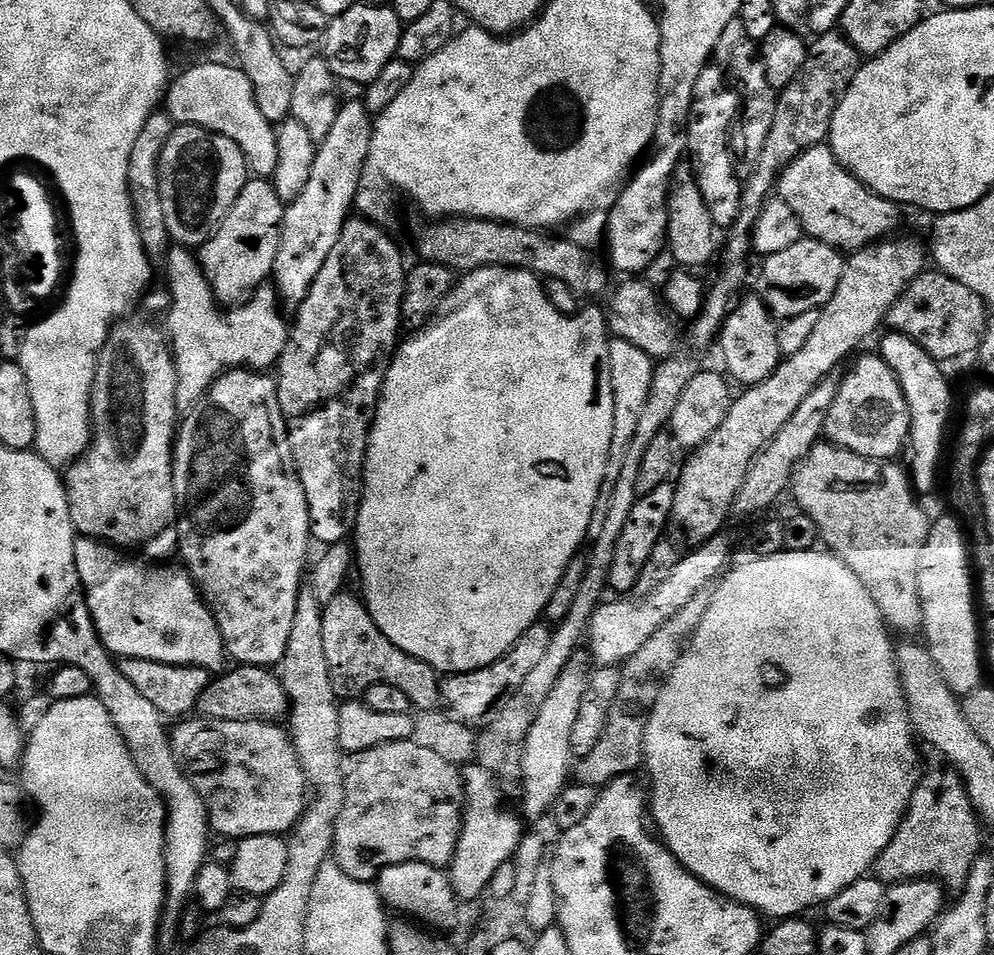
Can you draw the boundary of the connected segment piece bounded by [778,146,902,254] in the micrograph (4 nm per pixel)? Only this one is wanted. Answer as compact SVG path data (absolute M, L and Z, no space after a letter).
M821 146L811 148L801 154L785 172L780 175L778 185L778 196L794 210L798 222L804 227L805 237L821 240L823 244L829 244L839 248L845 254L851 254L866 247L868 244L875 244L885 238L891 237L892 232L900 224L901 205L892 203L891 200L882 198L877 192L872 192L858 178L854 178L836 160L836 155L831 147Z

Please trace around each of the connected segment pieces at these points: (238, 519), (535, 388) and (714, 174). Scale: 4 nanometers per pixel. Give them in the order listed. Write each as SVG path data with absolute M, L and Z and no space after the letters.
M233 370L219 376L208 388L208 393L193 408L187 409L188 416L179 421L174 441L172 473L174 474L174 490L179 519L176 522L180 546L179 559L200 593L200 599L207 604L212 616L216 619L218 630L224 639L224 651L229 657L236 659L240 666L271 669L279 665L286 654L286 642L290 642L290 629L294 627L294 610L298 606L298 594L306 580L308 560L308 544L312 540L310 530L310 510L306 502L306 490L302 490L302 482L298 478L298 470L294 462L294 454L288 441L288 423L284 420L282 406L278 402L278 390L275 379L260 370Z
M483 268L477 272L467 273L441 304L439 313L433 316L423 328L409 336L412 337L409 340L407 337L397 347L396 355L392 358L392 364L388 367L388 373L384 379L384 387L380 389L380 402L376 405L376 416L372 419L368 453L364 459L364 500L360 503L360 513L354 533L354 556L358 561L358 572L360 568L360 576L364 579L362 596L368 605L368 612L382 630L382 634L386 634L386 638L394 642L394 646L426 662L440 674L473 672L505 656L514 646L514 642L522 638L524 631L541 619L544 607L550 602L550 594L554 594L558 582L564 576L566 566L581 551L580 543L584 539L585 541L589 539L588 527L592 524L596 503L599 500L601 503L606 481L609 479L610 442L614 442L614 386L610 382L610 354L602 354L599 332L595 329L587 329L582 320L575 320L573 316L564 316L558 310L554 310L554 306L550 306L550 298L546 298L544 293L541 277L532 272L526 272L523 268Z
M710 66L702 70L694 89L694 106L690 106L687 155L690 157L692 173L698 182L698 190L702 192L702 199L706 202L706 210L710 210L710 218L714 218L717 229L728 230L738 218L744 193L741 177L736 175L736 161L732 158L732 125L739 117L741 100L729 83L725 69L716 67L720 66Z

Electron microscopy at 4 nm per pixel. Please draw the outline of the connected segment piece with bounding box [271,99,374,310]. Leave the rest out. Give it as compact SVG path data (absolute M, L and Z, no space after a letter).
M359 99L349 104L348 101L341 103L338 119L334 121L330 134L317 147L310 182L306 182L302 194L298 194L298 198L284 209L278 258L274 258L271 279L285 309L295 310L306 302L306 294L310 286L314 286L318 270L322 270L326 258L330 258L330 250L334 250L338 234L342 234L342 226L353 215L362 170L370 154L373 123L373 113Z

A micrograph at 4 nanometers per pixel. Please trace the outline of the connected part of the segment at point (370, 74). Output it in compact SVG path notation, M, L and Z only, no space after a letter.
M357 2L340 16L331 17L328 33L322 41L323 59L328 61L337 81L349 80L352 84L367 86L374 82L374 78L378 78L378 74L382 74L390 61L397 59L401 31L402 21L390 6L379 8L367 2Z

